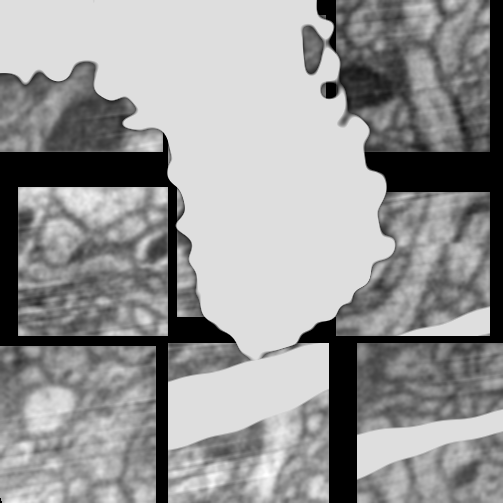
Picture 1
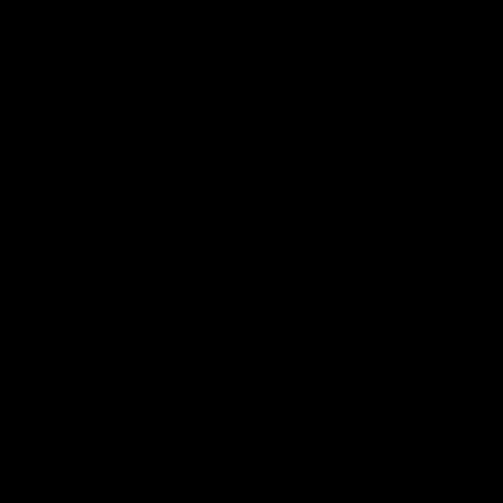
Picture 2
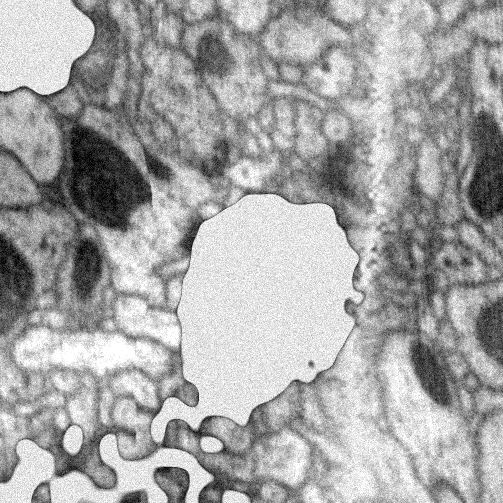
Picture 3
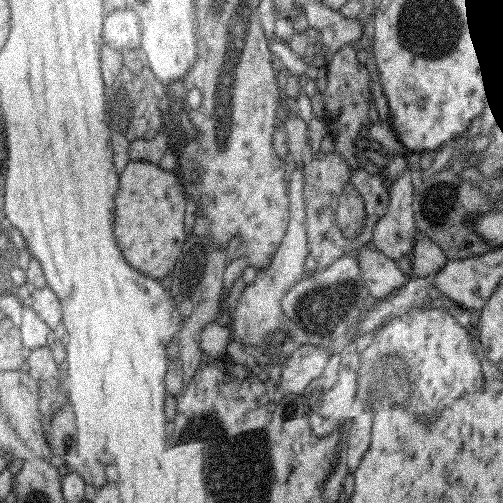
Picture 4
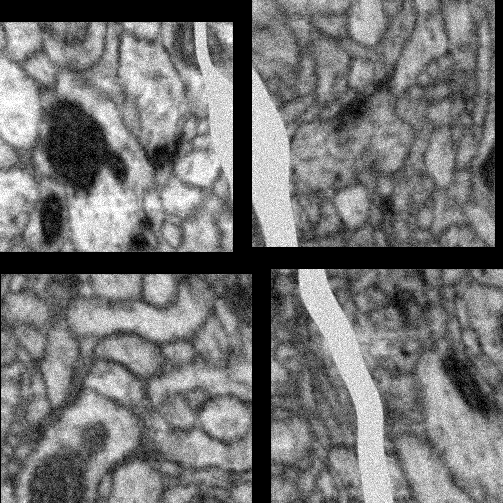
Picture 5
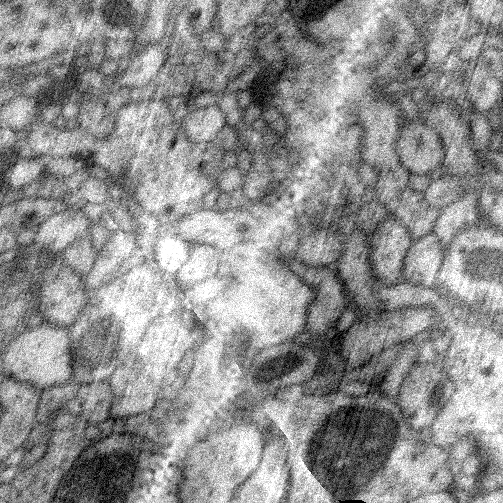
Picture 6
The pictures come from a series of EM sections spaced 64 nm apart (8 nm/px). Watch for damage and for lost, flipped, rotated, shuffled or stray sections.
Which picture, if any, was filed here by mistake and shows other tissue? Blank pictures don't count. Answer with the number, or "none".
4

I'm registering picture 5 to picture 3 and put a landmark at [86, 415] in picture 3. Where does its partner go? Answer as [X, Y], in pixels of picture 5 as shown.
[62, 380]

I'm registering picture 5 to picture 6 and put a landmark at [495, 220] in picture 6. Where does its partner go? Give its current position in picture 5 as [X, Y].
[130, 466]

